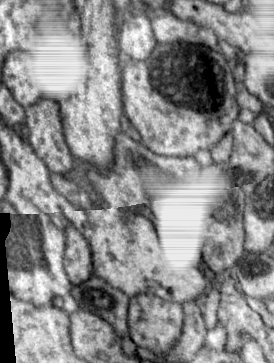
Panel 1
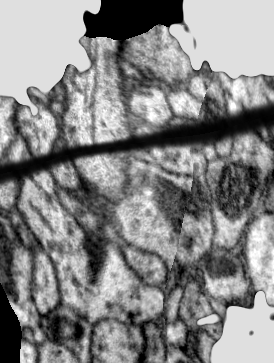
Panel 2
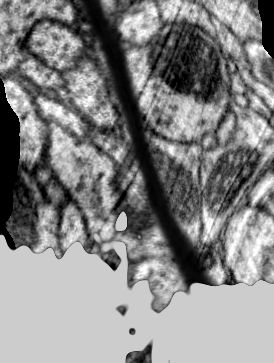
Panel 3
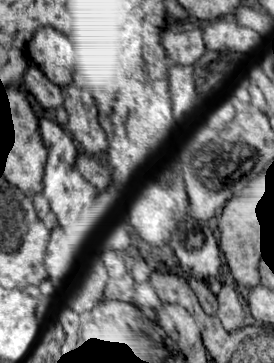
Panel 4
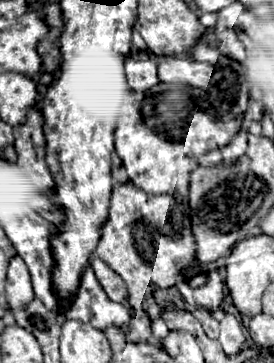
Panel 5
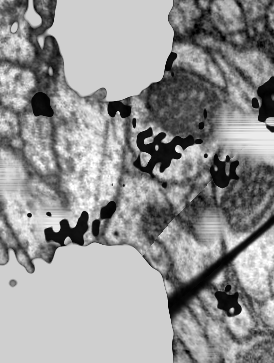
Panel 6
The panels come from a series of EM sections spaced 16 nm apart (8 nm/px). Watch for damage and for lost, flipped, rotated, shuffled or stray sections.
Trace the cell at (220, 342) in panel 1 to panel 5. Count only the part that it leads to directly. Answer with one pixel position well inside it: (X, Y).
(160, 332)

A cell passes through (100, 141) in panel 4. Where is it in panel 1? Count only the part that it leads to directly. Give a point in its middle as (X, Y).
(47, 139)

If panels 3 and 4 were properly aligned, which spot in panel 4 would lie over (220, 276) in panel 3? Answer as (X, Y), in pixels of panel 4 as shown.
(213, 259)

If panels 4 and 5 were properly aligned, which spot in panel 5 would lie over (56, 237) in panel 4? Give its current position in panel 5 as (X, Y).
(15, 264)

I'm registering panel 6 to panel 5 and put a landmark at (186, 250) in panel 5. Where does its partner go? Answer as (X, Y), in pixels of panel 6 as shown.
(214, 249)

